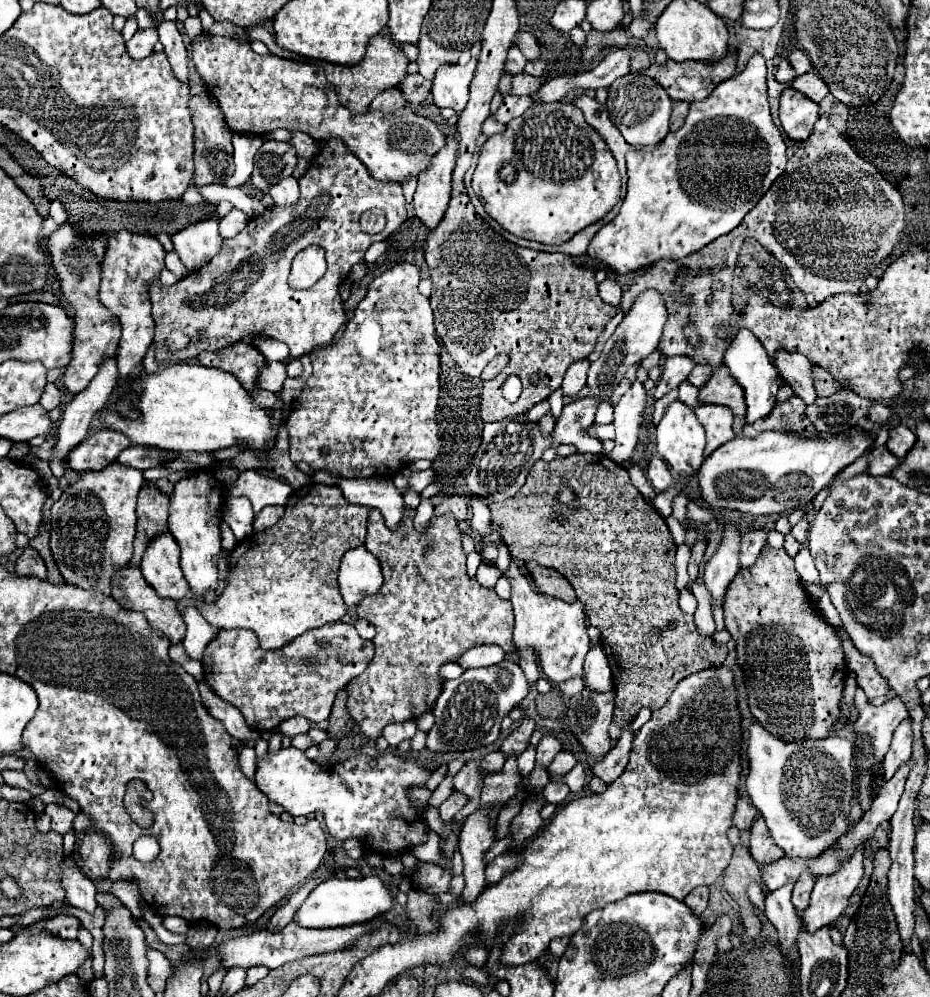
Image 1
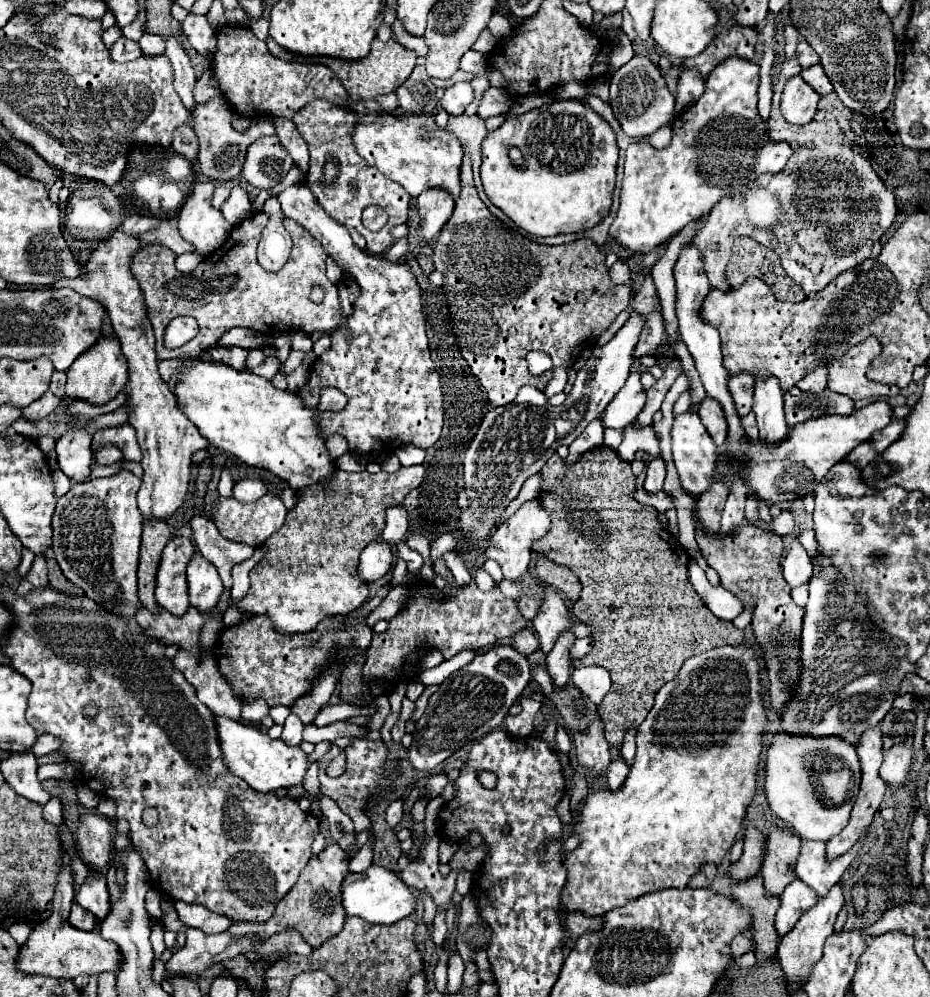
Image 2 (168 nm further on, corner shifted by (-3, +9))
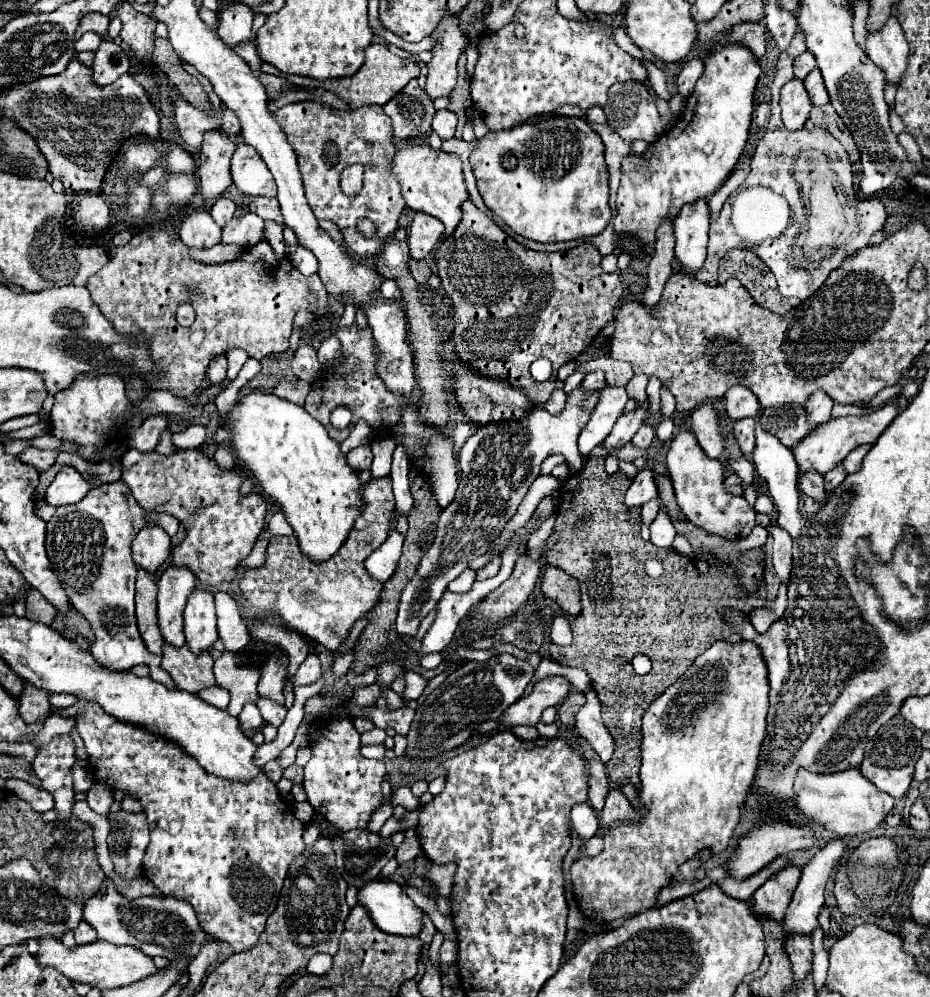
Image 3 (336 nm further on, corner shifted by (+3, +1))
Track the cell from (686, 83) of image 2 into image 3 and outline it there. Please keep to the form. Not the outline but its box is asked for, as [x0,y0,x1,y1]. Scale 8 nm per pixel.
[676,59,704,97]

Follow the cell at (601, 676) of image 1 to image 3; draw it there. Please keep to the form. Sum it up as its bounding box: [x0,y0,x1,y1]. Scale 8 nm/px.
[574,691,614,763]

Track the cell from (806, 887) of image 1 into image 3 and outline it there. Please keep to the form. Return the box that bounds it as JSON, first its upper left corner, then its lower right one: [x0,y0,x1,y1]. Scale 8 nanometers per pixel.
[784,935,814,981]

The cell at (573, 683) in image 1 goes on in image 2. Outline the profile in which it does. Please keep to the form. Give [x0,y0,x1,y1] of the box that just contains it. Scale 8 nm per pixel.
[572,636,593,659]

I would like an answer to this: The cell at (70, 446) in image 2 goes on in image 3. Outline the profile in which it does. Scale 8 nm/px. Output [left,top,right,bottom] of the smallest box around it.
[44,467,92,507]

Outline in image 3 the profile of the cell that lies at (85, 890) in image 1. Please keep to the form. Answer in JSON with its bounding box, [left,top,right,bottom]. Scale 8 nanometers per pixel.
[84,885,212,961]

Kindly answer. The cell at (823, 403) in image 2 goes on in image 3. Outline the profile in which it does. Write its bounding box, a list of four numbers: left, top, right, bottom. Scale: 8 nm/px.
[760,407,808,449]

